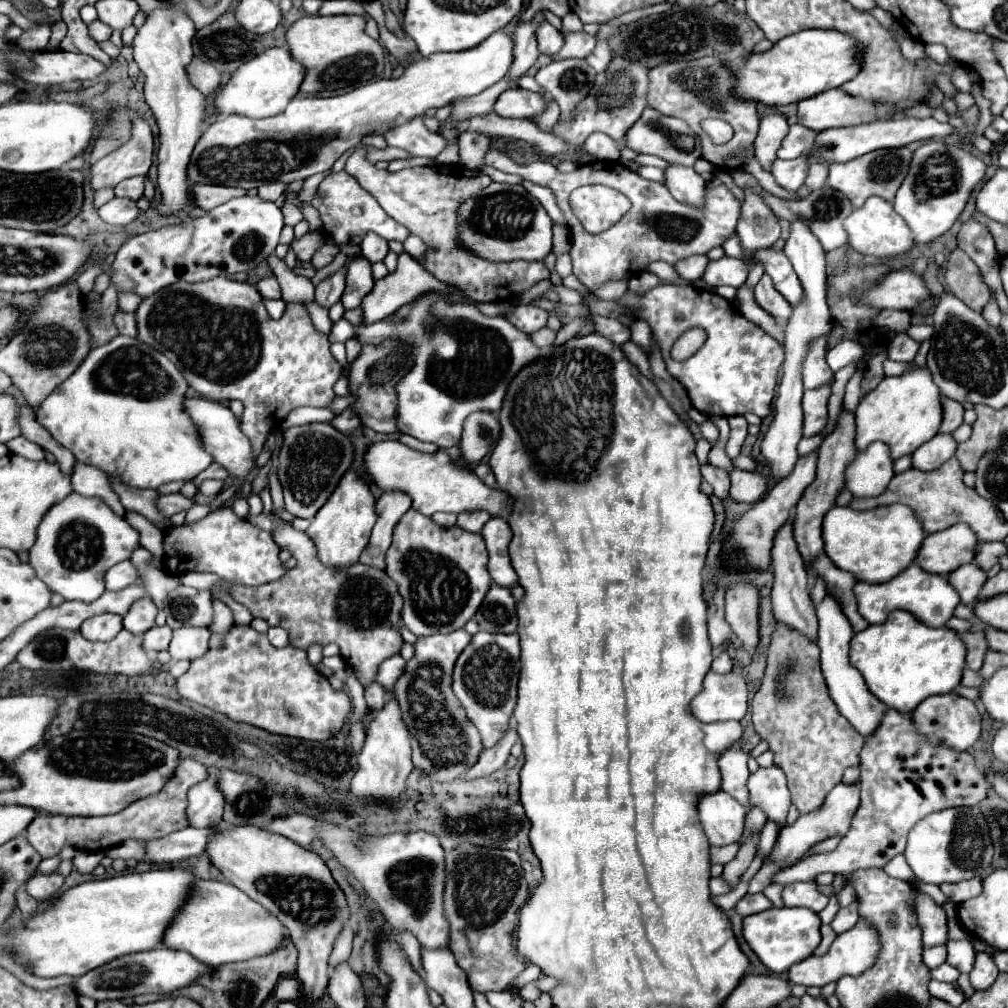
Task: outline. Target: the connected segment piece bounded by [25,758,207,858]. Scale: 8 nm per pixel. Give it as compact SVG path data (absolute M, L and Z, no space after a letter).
M183 758L175 770L175 776L165 784L165 788L159 794L147 796L143 800L133 802L125 810L113 816L59 816L59 814L39 814L29 828L25 830L25 836L29 844L41 854L41 858L51 858L59 854L59 850L67 844L79 848L79 850L91 850L91 852L103 852L111 846L117 846L129 838L137 840L153 840L163 838L175 830L183 830L189 826L185 808L187 808L187 790L207 778L207 768L191 758Z

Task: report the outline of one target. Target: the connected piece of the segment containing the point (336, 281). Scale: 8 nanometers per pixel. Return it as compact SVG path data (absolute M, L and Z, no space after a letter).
M343 266L339 272L329 276L327 280L323 280L315 288L315 302L321 308L329 310L333 304L337 304L341 300L341 294L343 294L343 288L345 288L345 274L347 274L347 268Z

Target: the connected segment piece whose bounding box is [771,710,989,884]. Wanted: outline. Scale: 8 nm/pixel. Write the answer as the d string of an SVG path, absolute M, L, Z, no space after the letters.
M887 710L881 726L867 738L861 750L861 804L853 816L851 830L841 838L833 852L809 856L807 860L781 870L771 878L773 884L791 884L799 880L815 880L821 872L845 874L859 868L883 868L891 858L901 854L907 834L931 812L953 806L975 806L989 790L987 778L975 766L967 752L931 746L927 738L915 730L909 714Z

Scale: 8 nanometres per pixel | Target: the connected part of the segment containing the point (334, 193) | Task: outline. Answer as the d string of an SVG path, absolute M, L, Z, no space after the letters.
M345 170L329 174L317 186L317 192L309 200L309 204L319 212L323 232L329 234L337 246L347 246L347 244L359 246L363 236L369 232L375 232L377 236L385 238L387 242L391 242L391 240L405 242L405 238L409 236L409 230L405 226L401 226L399 222L395 222L391 216L387 216L387 212L379 206L379 202L367 190L363 190L357 184L357 180L353 176L349 176Z

